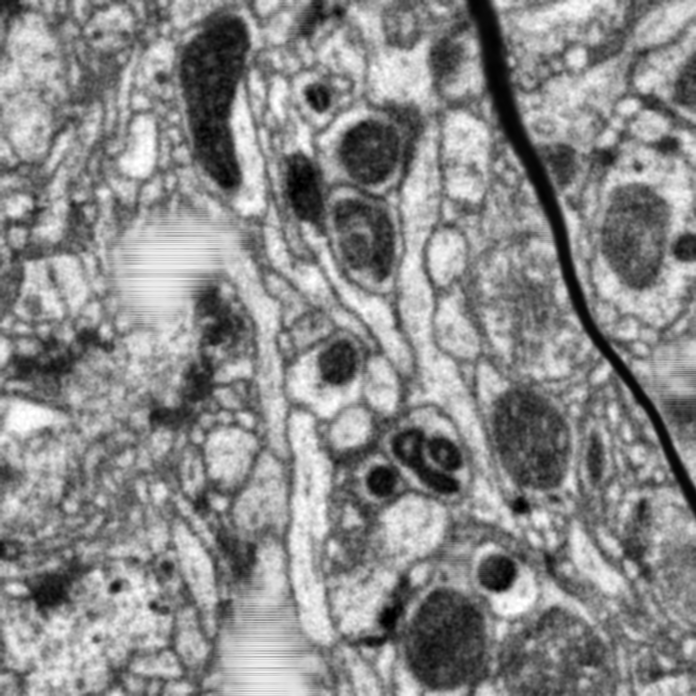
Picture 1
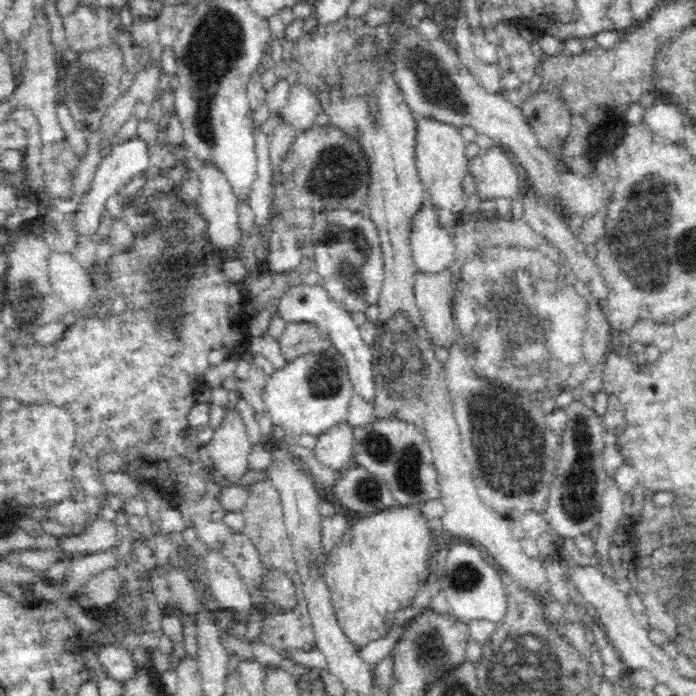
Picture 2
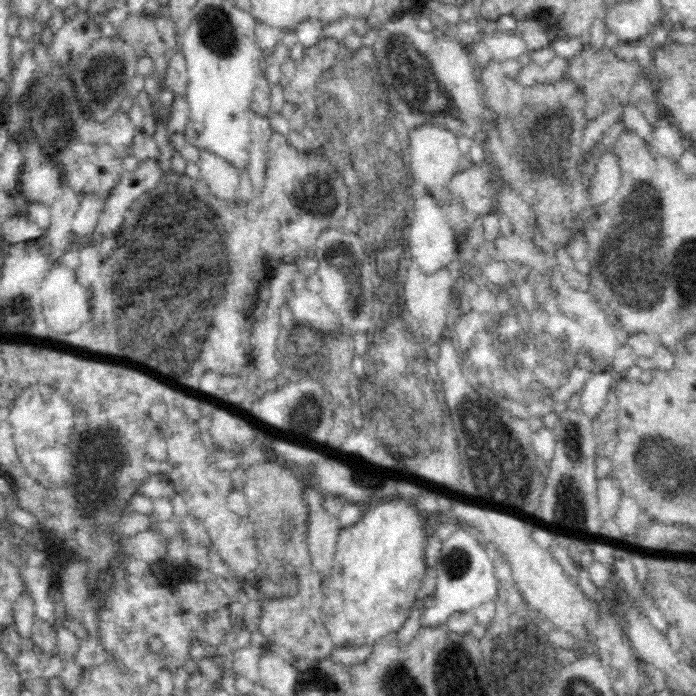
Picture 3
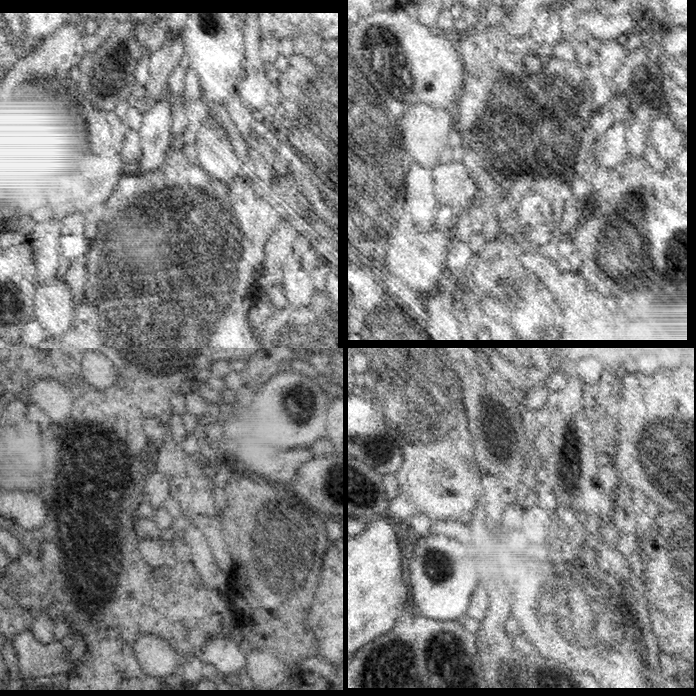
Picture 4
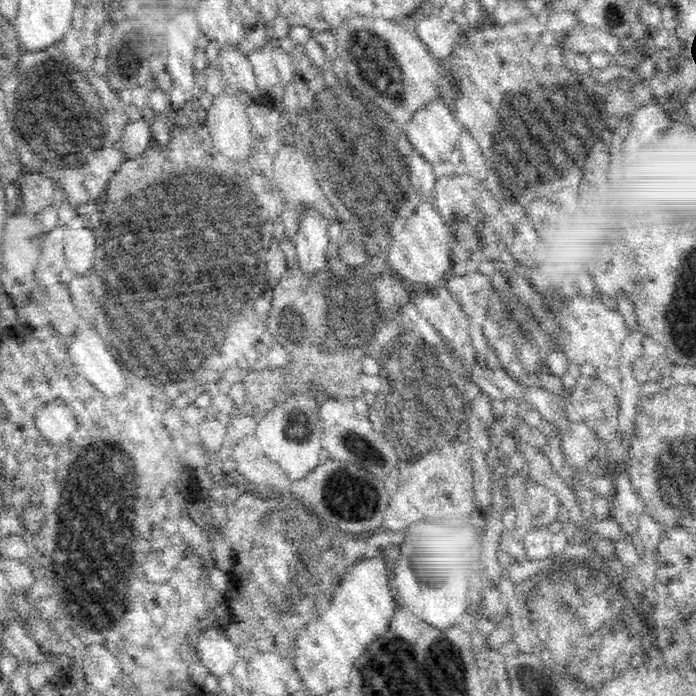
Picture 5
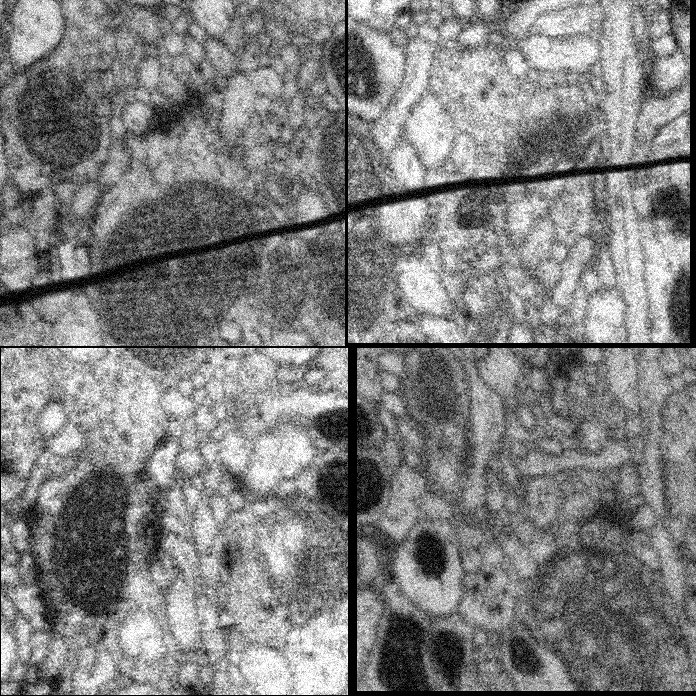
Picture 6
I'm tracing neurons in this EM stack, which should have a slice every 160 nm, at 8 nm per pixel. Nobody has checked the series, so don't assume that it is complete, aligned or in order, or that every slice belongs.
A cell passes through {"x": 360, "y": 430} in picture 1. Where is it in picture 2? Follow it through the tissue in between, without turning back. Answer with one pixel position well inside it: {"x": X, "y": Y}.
{"x": 333, "y": 450}

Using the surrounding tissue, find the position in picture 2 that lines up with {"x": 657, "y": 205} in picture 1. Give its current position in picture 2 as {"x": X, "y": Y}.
{"x": 672, "y": 198}

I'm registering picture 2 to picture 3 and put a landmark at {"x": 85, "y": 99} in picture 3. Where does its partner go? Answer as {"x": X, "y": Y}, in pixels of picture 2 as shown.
{"x": 87, "y": 94}

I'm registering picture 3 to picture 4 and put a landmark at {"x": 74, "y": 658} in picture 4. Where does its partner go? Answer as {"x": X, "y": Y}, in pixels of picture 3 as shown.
{"x": 81, "y": 657}

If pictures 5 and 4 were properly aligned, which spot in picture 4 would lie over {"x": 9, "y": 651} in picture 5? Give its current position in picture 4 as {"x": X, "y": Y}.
{"x": 4, "y": 644}

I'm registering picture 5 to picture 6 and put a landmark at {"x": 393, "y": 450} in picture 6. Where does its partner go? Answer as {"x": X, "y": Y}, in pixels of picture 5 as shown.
{"x": 386, "y": 465}

